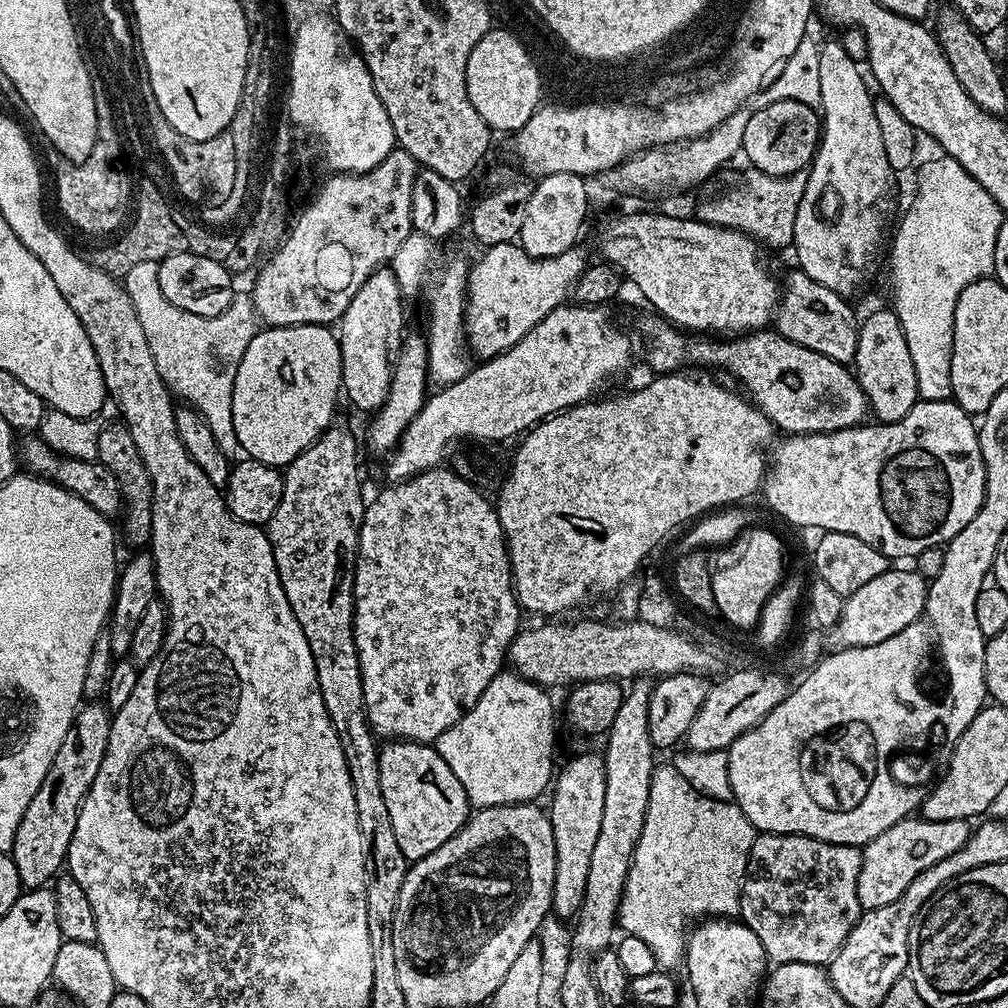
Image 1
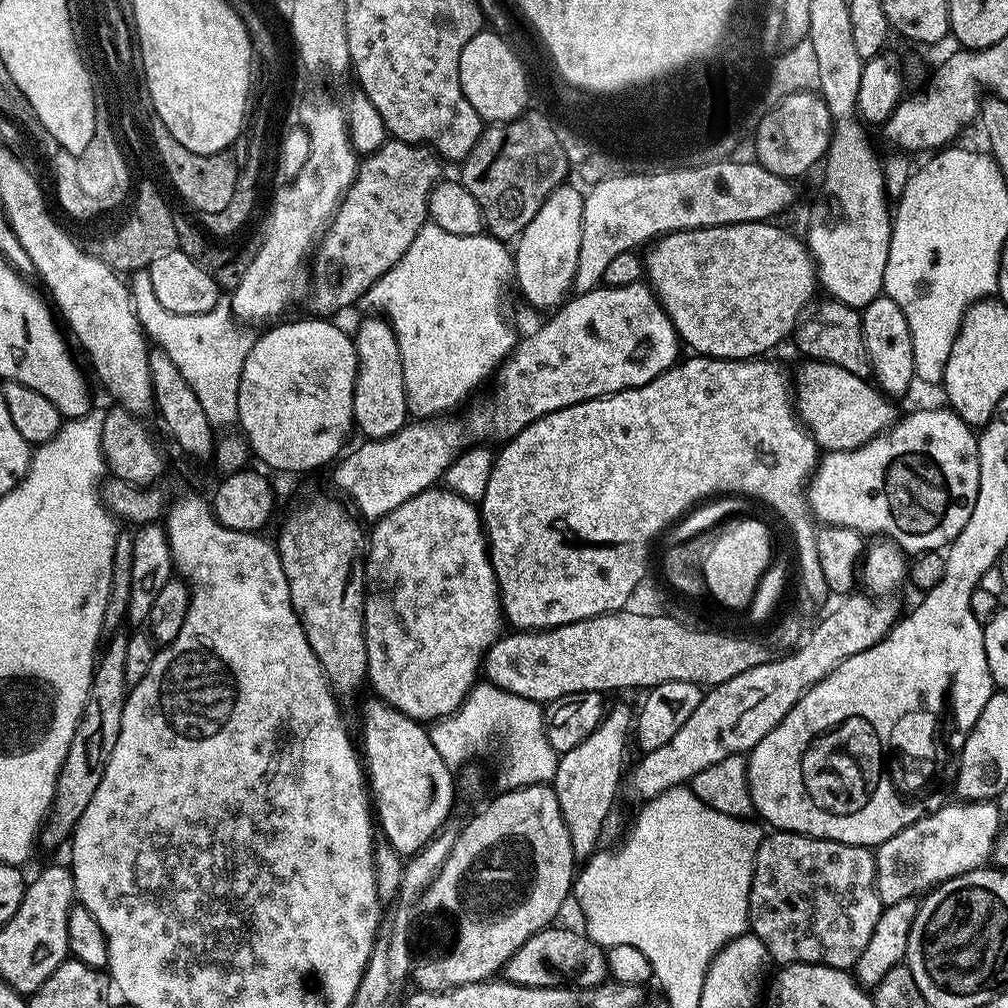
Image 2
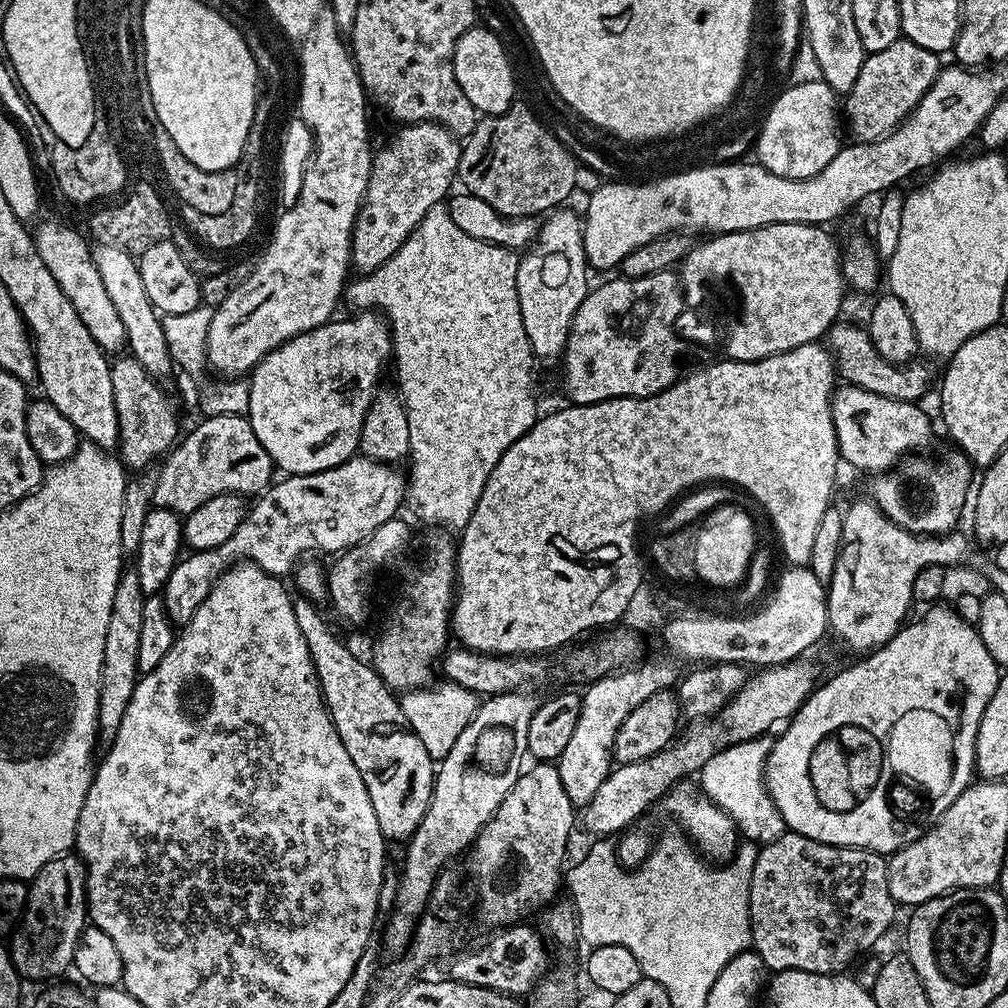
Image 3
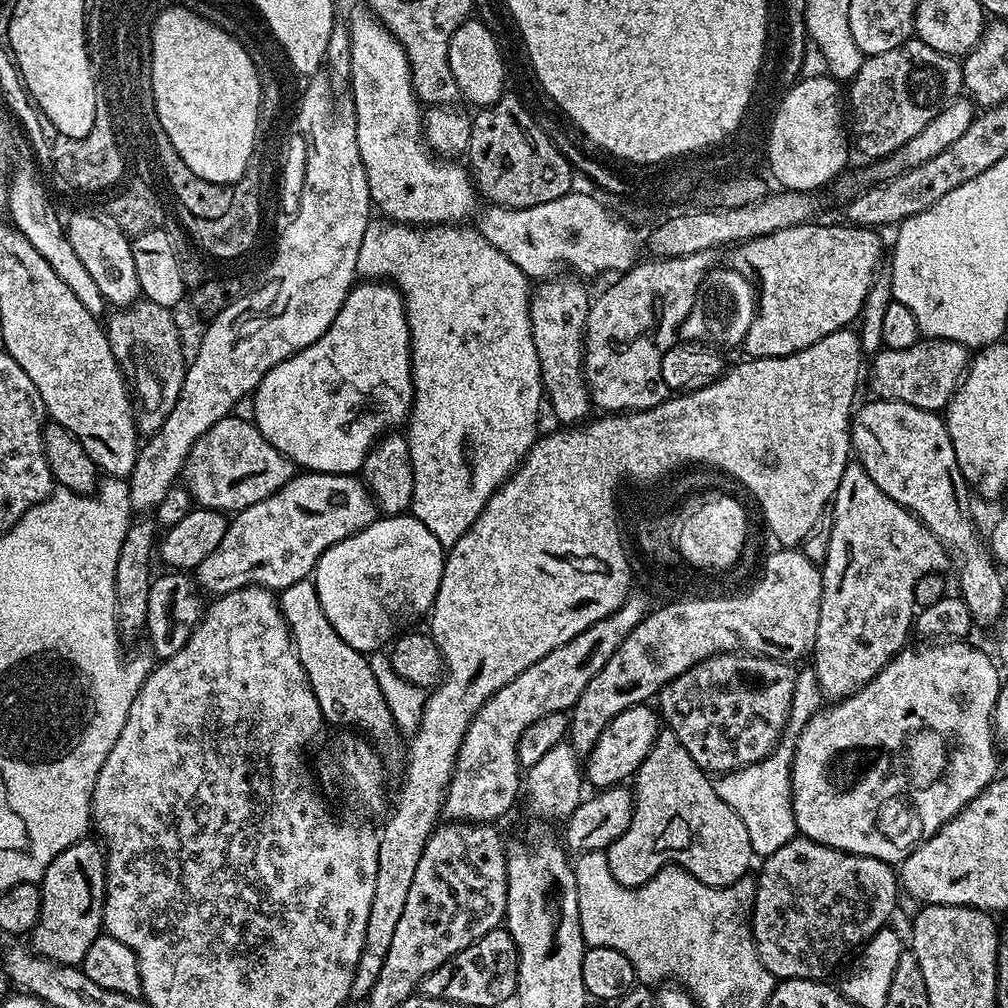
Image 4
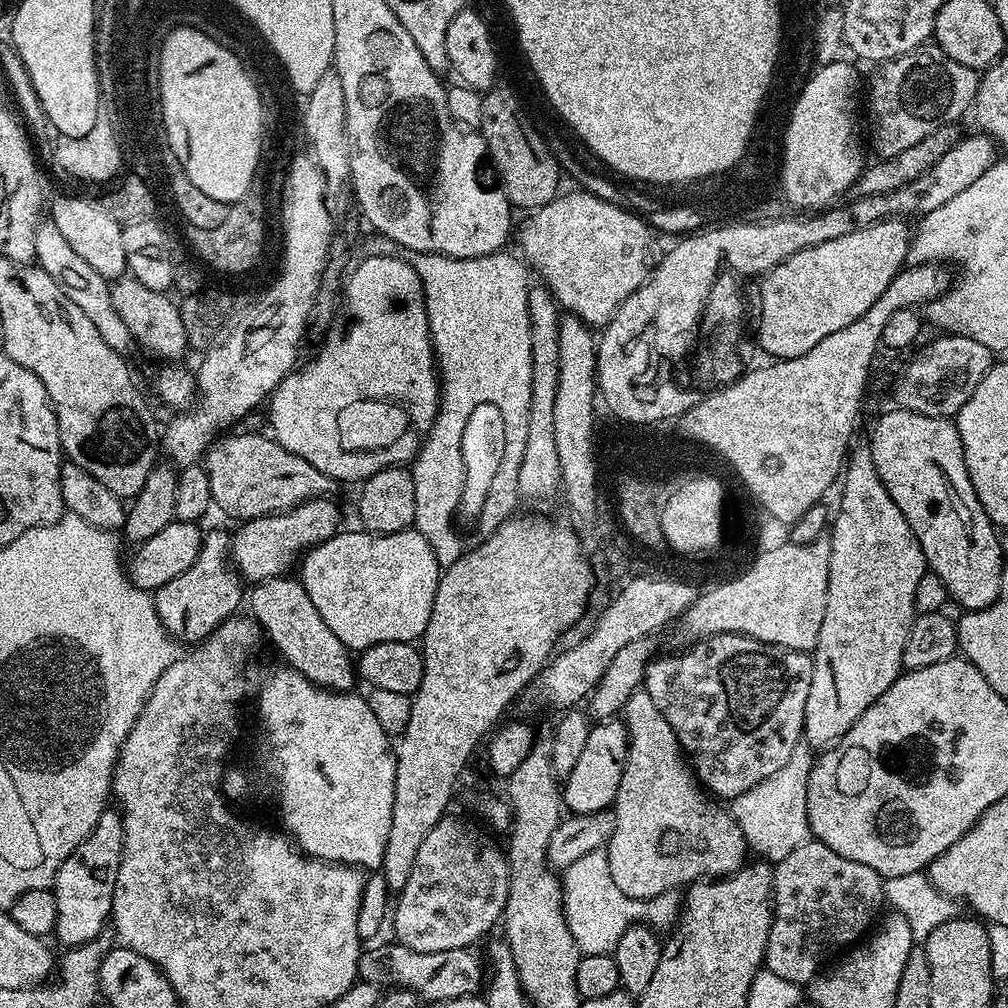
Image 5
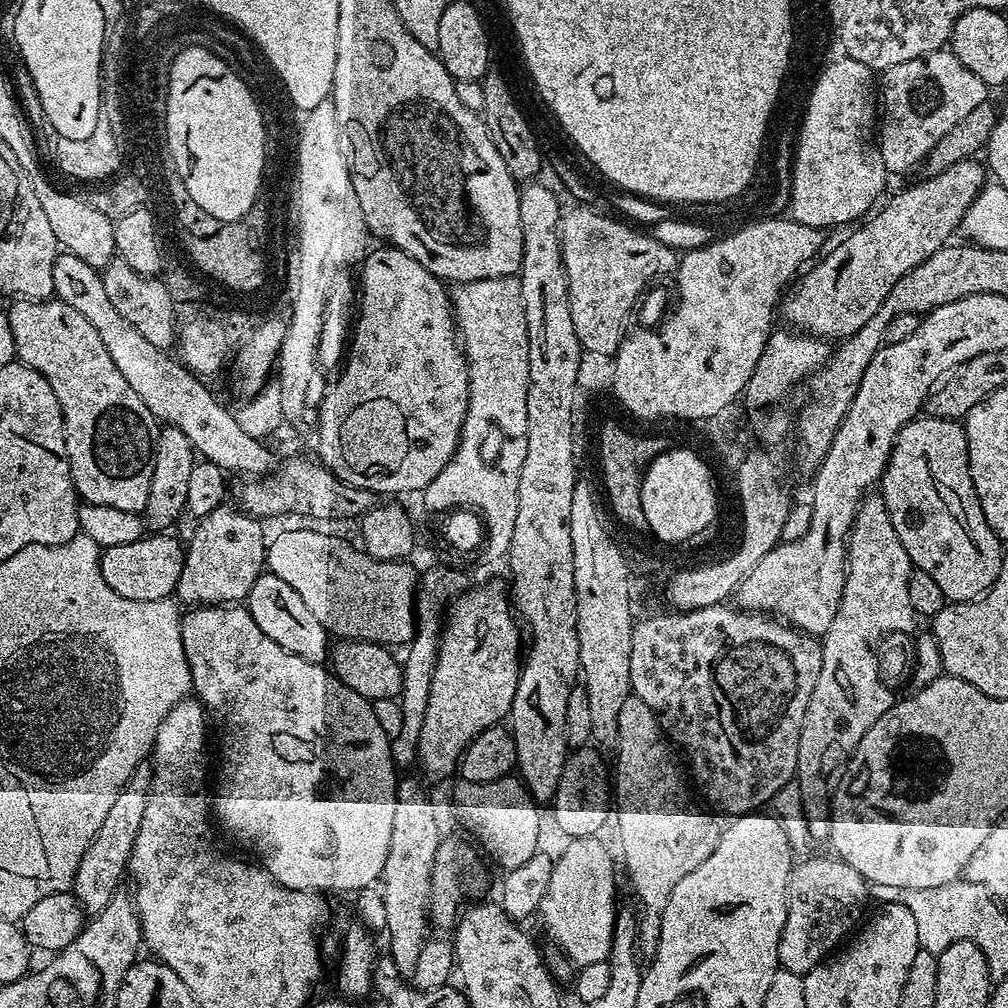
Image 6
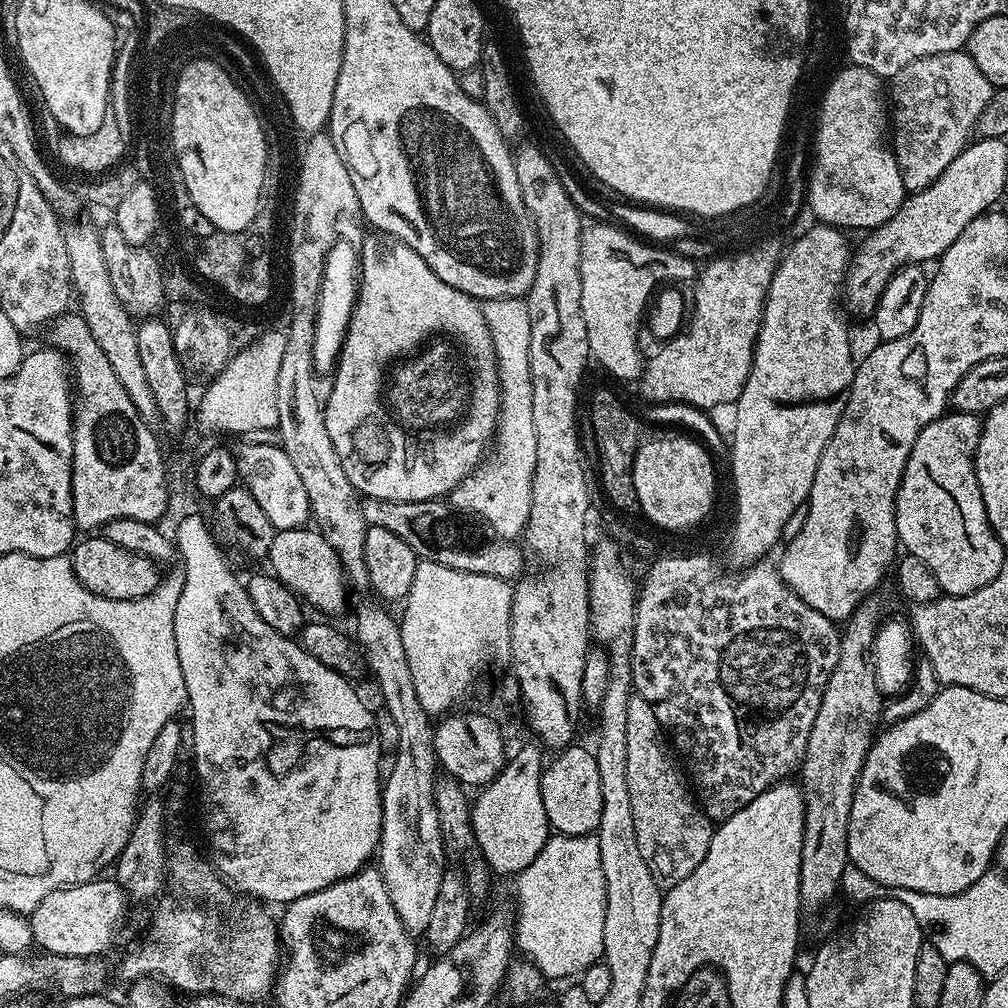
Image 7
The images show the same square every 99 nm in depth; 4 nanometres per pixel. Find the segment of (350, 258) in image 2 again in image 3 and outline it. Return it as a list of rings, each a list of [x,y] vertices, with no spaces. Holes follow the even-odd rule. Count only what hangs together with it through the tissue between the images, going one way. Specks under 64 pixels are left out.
[[[434,122],[406,124],[397,129],[385,148],[375,149],[364,201],[354,222],[350,264],[360,274],[390,262],[402,242],[410,238],[428,211],[453,191],[452,183],[458,180],[462,144],[453,132]]]

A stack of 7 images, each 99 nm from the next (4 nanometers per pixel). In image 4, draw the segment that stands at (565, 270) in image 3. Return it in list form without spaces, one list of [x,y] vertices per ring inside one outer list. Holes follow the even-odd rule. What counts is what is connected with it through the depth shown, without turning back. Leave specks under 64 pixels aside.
[[[557,275],[537,283],[528,302],[530,330],[534,350],[538,350],[546,404],[564,426],[579,425],[590,416],[590,397],[584,383],[584,331],[588,325],[590,295],[579,283],[583,284],[571,275]]]

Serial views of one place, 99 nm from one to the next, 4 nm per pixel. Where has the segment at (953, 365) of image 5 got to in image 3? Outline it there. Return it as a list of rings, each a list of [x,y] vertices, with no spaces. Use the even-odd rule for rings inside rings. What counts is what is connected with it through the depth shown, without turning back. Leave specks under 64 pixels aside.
[[[837,322],[826,333],[826,347],[832,354],[832,363],[836,366],[839,379],[844,384],[870,390],[870,394],[882,394],[882,398],[894,398],[902,402],[920,402],[932,384],[932,372],[924,364],[909,362],[901,366],[886,362],[886,358],[874,350],[867,327]]]

